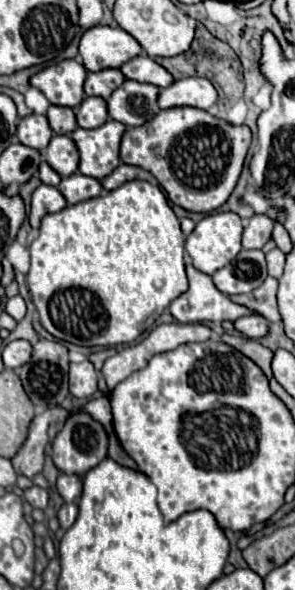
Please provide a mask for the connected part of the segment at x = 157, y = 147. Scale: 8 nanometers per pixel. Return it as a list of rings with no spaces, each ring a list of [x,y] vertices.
[[[173,107],[159,111],[151,121],[143,123],[143,127],[125,129],[121,161],[149,171],[167,191],[171,203],[187,211],[211,213],[219,209],[235,189],[249,145],[249,127],[233,127],[203,109]]]

